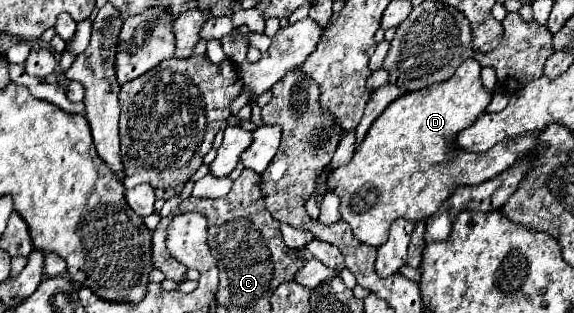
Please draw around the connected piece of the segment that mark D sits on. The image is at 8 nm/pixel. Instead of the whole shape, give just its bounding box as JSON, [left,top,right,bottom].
[328,58,540,248]

